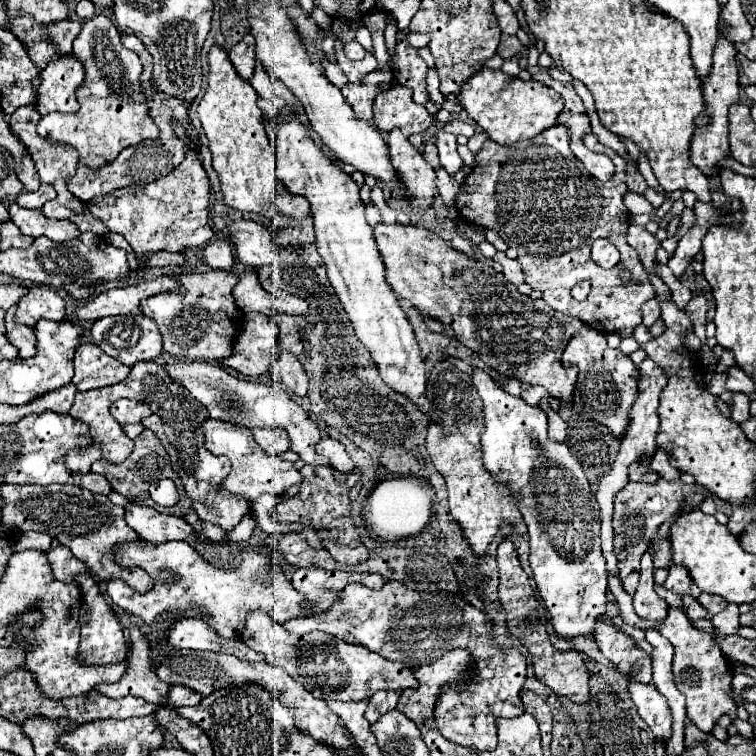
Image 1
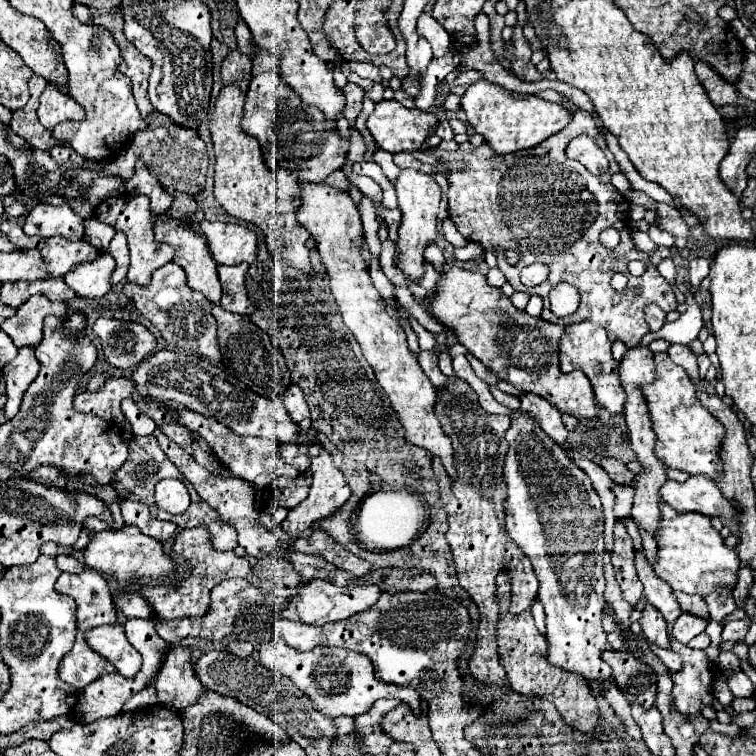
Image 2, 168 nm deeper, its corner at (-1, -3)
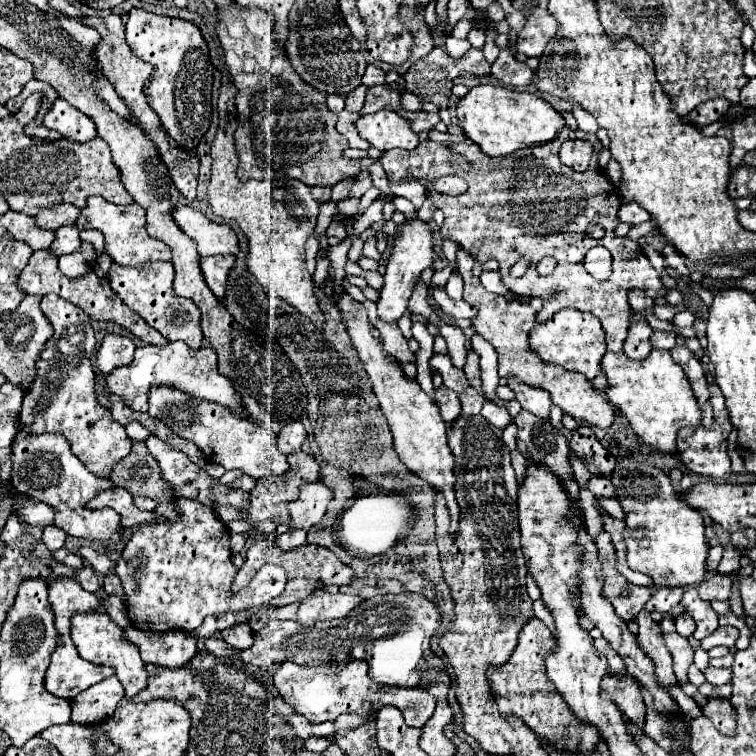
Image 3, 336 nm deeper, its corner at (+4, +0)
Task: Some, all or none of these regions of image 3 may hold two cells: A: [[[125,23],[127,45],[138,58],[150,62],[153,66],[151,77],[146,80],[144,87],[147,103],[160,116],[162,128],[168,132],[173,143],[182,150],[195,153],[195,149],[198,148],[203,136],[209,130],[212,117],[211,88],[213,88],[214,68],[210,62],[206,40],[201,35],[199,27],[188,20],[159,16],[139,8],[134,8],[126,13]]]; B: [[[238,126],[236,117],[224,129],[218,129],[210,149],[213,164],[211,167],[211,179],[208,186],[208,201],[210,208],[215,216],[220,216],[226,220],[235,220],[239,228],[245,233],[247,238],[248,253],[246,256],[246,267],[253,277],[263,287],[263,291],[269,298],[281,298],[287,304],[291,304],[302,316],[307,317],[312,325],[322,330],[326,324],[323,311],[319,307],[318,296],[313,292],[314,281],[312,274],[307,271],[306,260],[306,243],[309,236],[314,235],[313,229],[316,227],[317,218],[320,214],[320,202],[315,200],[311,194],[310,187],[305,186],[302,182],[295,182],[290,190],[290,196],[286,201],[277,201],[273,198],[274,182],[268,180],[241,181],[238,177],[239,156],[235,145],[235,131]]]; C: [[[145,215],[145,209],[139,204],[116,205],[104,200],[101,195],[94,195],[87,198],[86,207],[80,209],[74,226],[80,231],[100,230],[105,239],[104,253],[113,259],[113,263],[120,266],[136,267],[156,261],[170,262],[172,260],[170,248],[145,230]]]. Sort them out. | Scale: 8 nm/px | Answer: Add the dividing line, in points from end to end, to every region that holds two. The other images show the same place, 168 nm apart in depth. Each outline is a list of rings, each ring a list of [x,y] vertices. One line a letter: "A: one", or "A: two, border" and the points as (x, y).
A: one
B: one
C: one

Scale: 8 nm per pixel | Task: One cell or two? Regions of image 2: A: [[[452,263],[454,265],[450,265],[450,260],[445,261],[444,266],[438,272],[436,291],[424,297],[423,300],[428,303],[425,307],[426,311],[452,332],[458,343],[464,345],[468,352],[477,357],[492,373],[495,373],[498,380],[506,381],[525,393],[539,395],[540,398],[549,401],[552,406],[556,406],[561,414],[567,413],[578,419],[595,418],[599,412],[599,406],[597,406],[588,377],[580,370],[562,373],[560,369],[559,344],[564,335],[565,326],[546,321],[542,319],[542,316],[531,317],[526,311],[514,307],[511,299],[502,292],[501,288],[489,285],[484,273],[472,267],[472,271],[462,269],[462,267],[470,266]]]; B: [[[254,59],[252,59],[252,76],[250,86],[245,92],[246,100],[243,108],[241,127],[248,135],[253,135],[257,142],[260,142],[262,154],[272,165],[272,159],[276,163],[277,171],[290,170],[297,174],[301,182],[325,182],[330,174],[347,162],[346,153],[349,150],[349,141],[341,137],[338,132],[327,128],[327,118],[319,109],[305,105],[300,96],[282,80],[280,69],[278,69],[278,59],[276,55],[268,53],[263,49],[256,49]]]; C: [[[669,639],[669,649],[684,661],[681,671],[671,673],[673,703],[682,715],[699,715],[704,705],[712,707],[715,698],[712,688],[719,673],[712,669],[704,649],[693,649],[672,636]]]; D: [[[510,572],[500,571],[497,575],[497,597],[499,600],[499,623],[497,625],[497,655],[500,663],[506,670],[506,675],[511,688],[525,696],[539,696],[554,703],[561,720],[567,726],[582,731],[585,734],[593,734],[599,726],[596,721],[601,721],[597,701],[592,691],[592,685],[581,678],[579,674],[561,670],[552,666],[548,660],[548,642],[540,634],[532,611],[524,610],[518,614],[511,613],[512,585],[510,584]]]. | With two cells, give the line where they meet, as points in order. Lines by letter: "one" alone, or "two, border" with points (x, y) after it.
A: one
B: one
C: one
D: one

